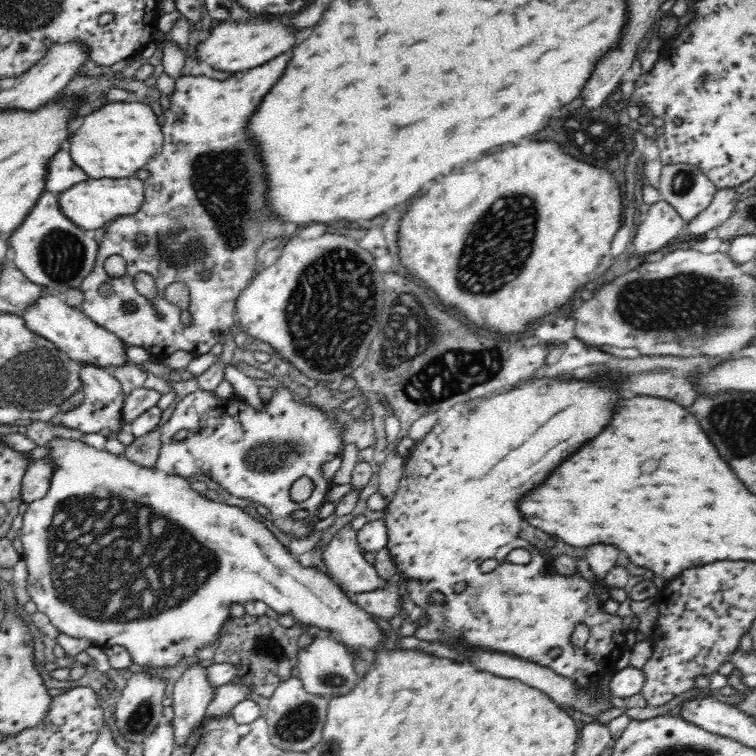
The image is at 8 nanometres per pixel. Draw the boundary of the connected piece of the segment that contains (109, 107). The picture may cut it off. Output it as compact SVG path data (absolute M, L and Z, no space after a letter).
M140 99L111 102L86 114L82 124L68 132L68 150L76 166L90 178L132 177L136 170L145 168L148 160L158 154L162 133L150 106Z

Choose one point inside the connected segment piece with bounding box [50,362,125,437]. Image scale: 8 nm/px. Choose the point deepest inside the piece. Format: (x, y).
(99, 412)

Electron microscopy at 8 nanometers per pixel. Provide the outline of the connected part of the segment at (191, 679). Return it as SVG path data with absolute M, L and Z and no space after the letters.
M204 664L190 667L174 685L172 695L172 736L174 749L182 746L200 724L214 689L208 684Z

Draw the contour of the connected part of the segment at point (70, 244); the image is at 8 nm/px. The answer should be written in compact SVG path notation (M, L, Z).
M42 190L36 204L24 216L20 226L8 238L10 258L14 266L32 283L43 286L46 295L65 294L78 289L84 278L93 271L96 261L96 242L88 231L80 230L59 209L57 195Z

